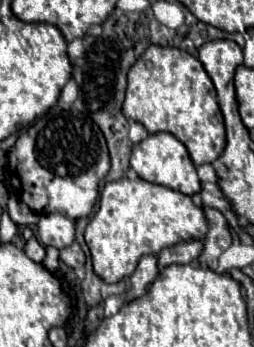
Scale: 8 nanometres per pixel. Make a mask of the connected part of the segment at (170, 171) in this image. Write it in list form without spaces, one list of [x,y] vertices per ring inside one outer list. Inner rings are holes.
[[[154,133],[148,135],[144,141],[136,143],[130,157],[130,167],[150,183],[158,183],[164,187],[170,187],[174,191],[180,191],[184,195],[194,195],[200,191],[200,179],[196,175],[196,167],[186,151],[186,147],[172,135],[172,133]]]

